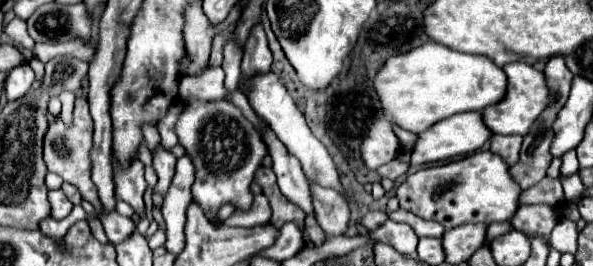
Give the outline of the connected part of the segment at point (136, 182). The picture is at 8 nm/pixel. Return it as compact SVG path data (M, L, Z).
M112 160L112 162L114 162L114 184L116 184L116 192L120 192L120 198L126 204L130 204L136 210L136 214L140 216L136 232L140 232L144 236L150 225L148 218L146 218L146 210L144 210L144 200L142 200L142 192L146 190L144 164L140 160L134 160L128 170L122 170L116 164L116 160Z

